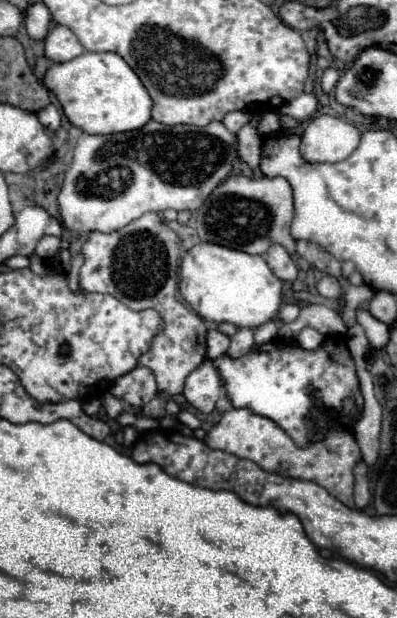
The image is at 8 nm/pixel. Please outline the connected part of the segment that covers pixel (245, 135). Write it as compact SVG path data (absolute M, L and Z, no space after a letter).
M244 125L238 133L238 159L248 163L250 169L258 169L258 161L260 161L260 145L262 145L262 139L258 135L258 131L250 125Z

